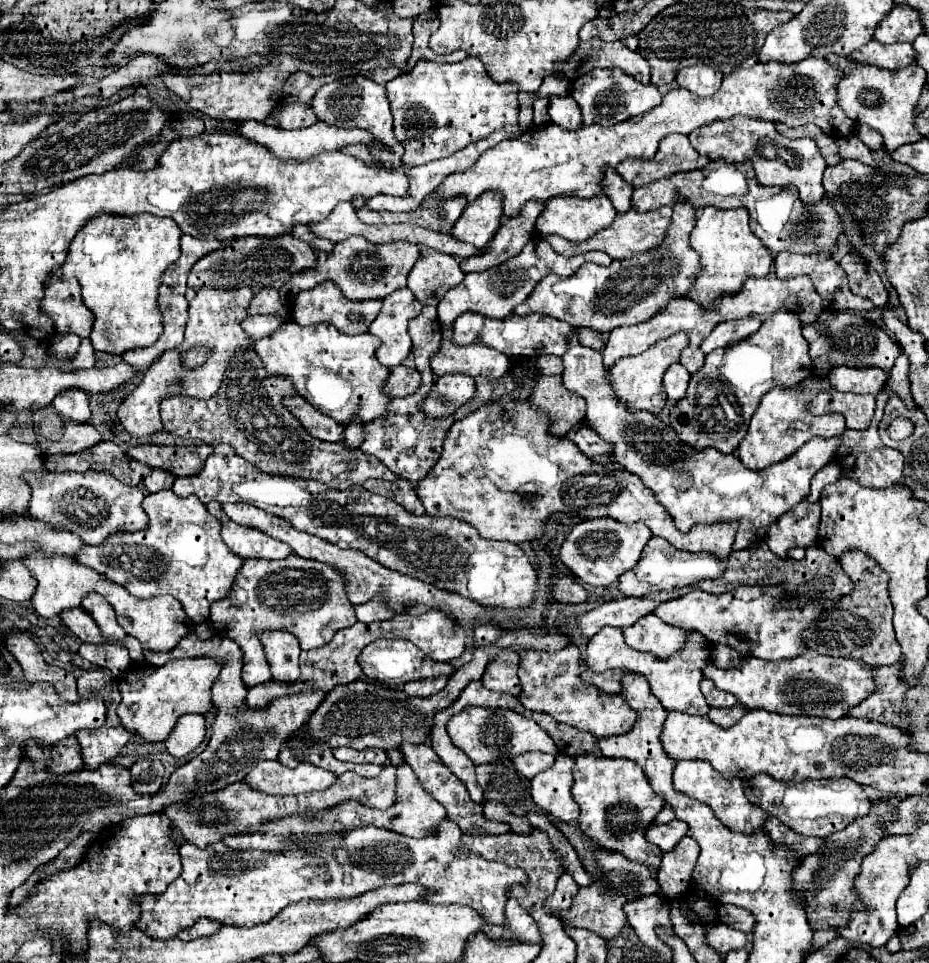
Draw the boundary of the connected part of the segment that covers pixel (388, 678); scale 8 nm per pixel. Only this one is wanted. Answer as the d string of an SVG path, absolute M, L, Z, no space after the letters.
M379 638L377 642L371 642L359 654L359 660L357 662L359 662L363 674L367 674L369 678L379 680L383 684L389 684L389 686L397 686L397 684L421 680L421 678L427 678L427 676L439 676L441 672L453 674L453 666L449 666L445 662L431 660L413 642L403 640L403 638Z

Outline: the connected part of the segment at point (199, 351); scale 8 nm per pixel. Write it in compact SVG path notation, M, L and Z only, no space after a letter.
M195 346L195 348L189 348L187 352L181 354L181 364L185 364L187 370L193 370L193 368L199 368L201 364L205 364L207 356L209 356L207 346Z

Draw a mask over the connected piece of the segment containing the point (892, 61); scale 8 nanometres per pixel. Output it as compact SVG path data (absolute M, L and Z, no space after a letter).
M871 40L865 46L861 46L859 50L851 52L851 60L859 62L859 64L897 70L907 64L913 64L913 46L909 42L881 44L877 40Z

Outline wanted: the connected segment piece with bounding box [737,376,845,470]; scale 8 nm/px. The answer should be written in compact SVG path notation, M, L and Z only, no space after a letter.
M815 376L801 380L799 386L793 386L791 390L785 388L773 388L773 392L767 392L753 414L753 420L749 424L749 432L741 446L737 448L739 460L751 468L751 470L763 470L769 468L781 460L787 460L793 452L797 452L807 440L819 436L819 438L833 438L841 436L845 432L845 418L841 414L825 414L825 416L813 416L807 412L805 404L801 402L801 396L815 396L815 392L827 392L829 382L827 378Z

